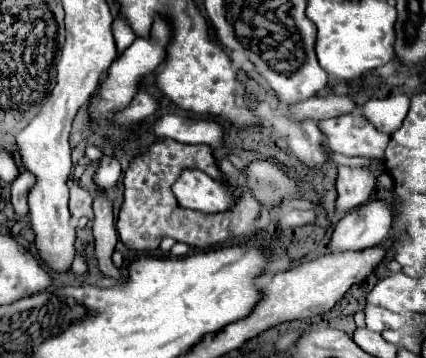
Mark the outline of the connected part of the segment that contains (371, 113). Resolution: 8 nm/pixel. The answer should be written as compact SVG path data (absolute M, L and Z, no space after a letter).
M406 94L388 96L388 98L372 98L362 106L362 114L382 132L392 134L396 128L400 128L402 120L408 114L410 98Z

